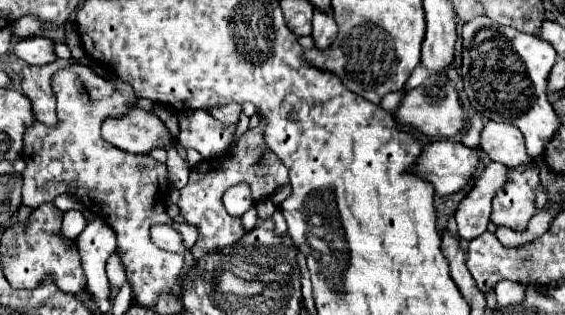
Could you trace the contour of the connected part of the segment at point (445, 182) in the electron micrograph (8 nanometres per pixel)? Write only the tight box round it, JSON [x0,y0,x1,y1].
[412,140,478,196]

